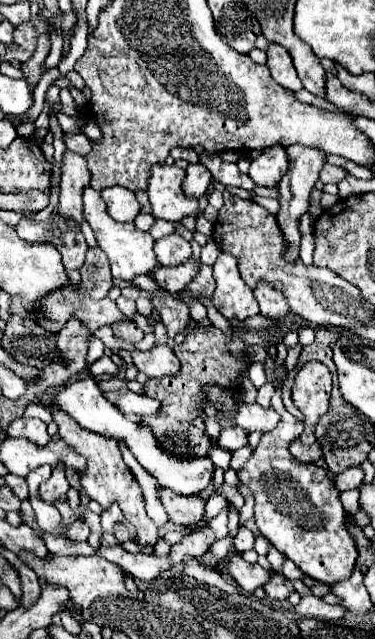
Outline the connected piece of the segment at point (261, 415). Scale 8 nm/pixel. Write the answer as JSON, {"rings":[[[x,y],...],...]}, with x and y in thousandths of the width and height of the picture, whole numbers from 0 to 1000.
{"rings":[[[645,632],[629,651],[603,651],[597,645],[581,645],[576,660],[587,670],[651,670],[656,676],[693,676],[709,679],[741,664],[747,651],[725,638],[699,638],[693,632]]]}

